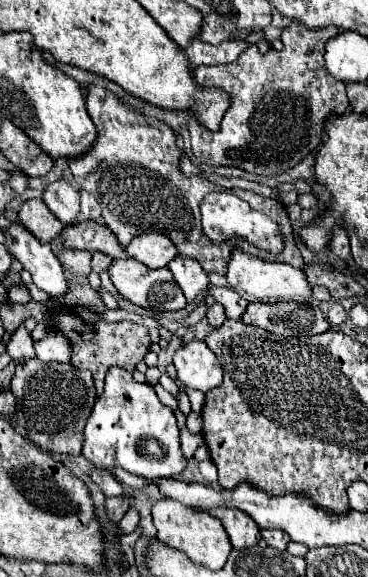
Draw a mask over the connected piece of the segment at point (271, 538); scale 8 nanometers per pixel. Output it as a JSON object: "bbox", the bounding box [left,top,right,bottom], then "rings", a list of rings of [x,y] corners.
{"bbox":[262,530,290,550],"rings":[[[262,530],[262,538],[276,550],[286,550],[286,544],[290,542],[290,538],[280,530]]]}

